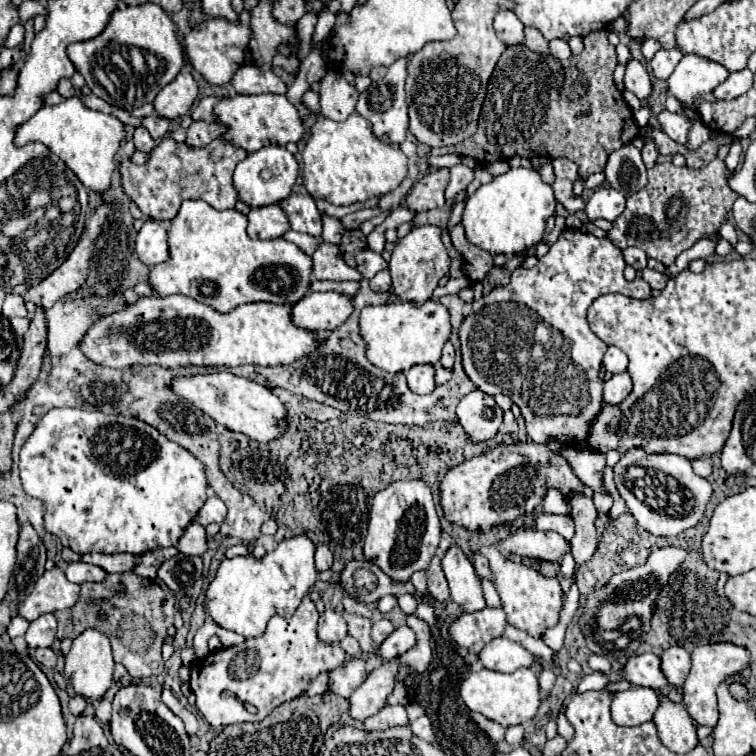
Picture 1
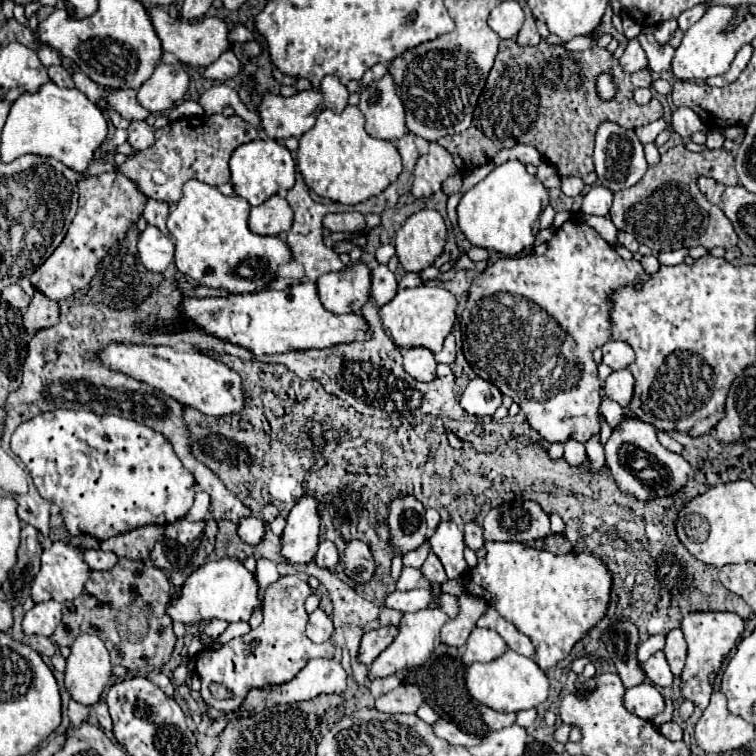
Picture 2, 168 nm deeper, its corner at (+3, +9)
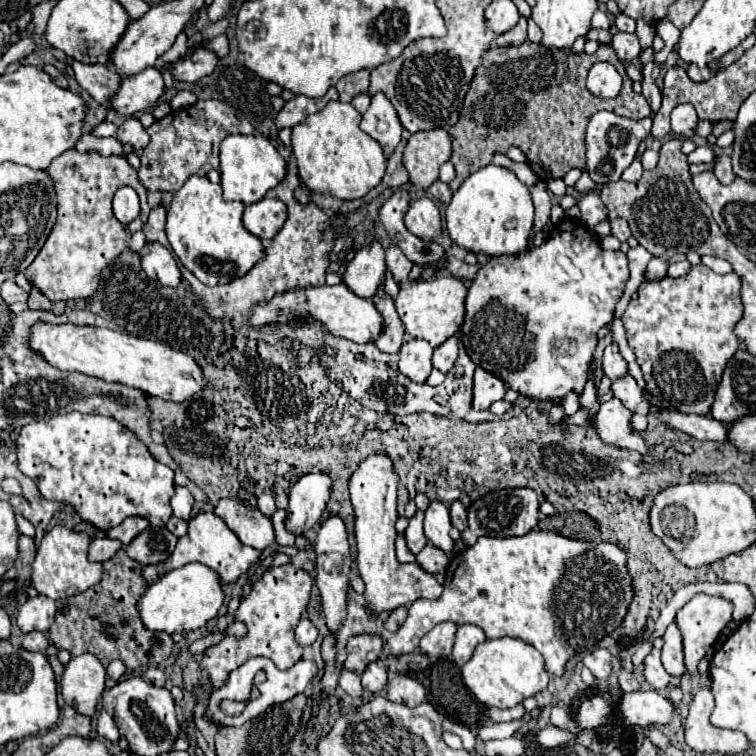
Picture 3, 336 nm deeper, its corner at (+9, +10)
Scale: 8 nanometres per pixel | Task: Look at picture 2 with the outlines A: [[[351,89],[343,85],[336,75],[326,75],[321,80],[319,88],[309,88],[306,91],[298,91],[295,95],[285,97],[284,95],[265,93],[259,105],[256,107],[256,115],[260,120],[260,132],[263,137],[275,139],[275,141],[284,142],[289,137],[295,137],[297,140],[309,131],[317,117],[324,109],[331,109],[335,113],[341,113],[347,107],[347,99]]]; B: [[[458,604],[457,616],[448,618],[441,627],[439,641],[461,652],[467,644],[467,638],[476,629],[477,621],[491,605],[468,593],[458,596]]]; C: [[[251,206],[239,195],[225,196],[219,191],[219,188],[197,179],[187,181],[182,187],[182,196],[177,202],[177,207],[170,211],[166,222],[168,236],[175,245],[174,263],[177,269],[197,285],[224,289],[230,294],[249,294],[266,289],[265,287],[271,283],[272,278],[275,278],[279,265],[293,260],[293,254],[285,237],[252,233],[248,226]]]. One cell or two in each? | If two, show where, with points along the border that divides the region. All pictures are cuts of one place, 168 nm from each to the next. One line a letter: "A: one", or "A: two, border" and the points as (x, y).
A: one
B: one
C: one

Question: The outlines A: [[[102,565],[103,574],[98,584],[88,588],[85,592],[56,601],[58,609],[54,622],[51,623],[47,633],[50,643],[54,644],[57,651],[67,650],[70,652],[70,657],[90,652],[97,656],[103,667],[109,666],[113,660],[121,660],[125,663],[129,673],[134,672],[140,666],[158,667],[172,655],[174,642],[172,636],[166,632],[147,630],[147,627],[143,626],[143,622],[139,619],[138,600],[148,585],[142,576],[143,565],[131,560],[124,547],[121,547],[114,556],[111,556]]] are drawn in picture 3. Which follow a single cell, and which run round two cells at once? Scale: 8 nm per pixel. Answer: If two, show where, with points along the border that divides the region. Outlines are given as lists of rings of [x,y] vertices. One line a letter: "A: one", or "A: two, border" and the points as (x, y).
A: one

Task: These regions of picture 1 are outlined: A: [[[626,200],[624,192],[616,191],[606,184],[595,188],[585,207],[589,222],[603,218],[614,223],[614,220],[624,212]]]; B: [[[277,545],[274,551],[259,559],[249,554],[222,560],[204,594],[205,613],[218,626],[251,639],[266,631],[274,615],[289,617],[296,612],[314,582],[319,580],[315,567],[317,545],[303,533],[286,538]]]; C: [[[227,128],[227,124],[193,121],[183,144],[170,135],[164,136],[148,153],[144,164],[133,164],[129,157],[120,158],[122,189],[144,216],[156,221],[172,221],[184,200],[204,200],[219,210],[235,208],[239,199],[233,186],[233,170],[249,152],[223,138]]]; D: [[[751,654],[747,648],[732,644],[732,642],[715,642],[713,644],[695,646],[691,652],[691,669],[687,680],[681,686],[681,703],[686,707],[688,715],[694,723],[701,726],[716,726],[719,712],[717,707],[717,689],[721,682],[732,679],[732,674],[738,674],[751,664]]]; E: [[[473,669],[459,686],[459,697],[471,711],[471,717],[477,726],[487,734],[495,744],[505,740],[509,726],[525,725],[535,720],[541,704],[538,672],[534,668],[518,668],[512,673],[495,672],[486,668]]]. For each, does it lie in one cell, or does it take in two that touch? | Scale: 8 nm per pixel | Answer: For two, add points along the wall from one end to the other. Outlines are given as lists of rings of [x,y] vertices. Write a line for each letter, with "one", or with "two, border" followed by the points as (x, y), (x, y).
A: one
B: one
C: two, border (221, 134), (199, 147), (190, 146), (185, 142)
D: one
E: two, border (471, 711), (478, 711), (506, 727)

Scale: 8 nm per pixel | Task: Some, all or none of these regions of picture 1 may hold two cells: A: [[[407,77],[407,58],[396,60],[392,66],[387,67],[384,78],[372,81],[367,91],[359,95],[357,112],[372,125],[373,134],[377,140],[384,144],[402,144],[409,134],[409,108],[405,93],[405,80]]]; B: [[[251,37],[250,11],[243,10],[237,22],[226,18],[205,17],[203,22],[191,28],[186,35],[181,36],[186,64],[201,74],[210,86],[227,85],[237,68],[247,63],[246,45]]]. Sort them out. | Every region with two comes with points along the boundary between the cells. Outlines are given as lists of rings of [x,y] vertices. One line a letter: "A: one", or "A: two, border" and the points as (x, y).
A: one
B: one

